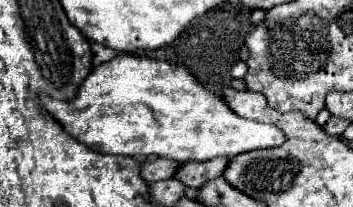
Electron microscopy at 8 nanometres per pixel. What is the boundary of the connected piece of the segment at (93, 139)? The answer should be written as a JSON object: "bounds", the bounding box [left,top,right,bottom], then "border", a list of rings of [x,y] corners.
{"bounds":[42,54,286,162],"border":[[[116,54],[110,62],[104,62],[92,68],[90,76],[78,88],[78,94],[70,102],[52,100],[42,96],[44,108],[82,144],[90,146],[102,154],[122,154],[122,156],[148,156],[156,154],[160,158],[180,160],[180,162],[206,162],[218,156],[234,158],[242,152],[258,150],[258,148],[274,148],[286,142],[284,132],[274,126],[252,122],[238,116],[222,96],[212,94],[204,88],[188,68],[176,66],[170,62],[152,60],[146,56],[132,54]]]}

